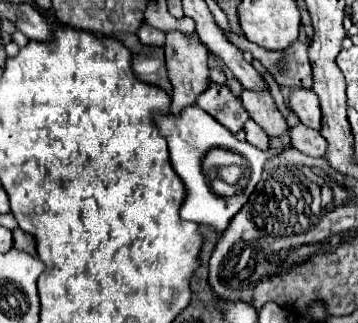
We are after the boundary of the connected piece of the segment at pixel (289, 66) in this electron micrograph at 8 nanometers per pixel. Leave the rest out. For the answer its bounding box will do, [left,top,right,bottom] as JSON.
[235,38,311,88]

